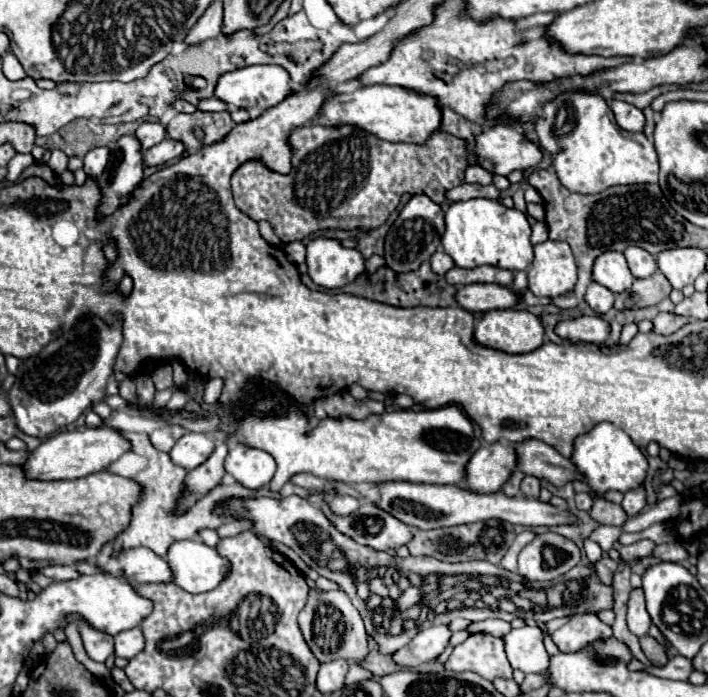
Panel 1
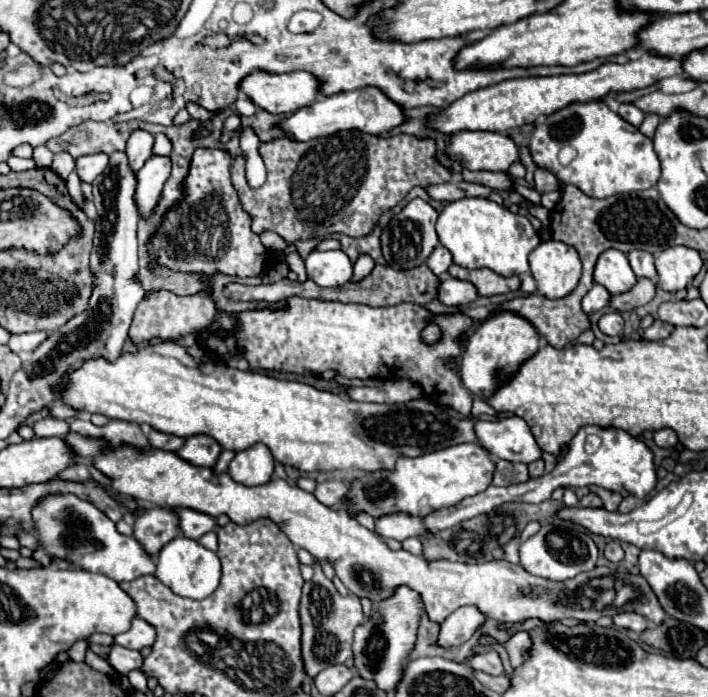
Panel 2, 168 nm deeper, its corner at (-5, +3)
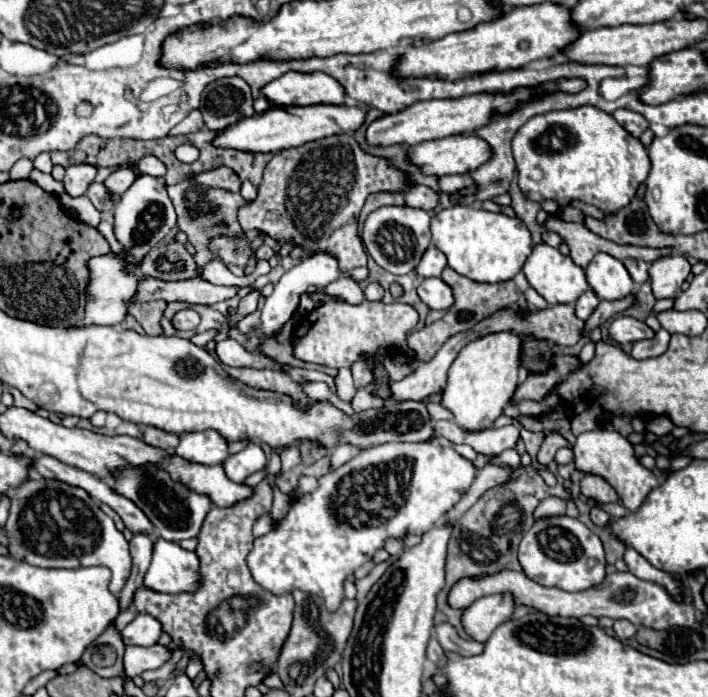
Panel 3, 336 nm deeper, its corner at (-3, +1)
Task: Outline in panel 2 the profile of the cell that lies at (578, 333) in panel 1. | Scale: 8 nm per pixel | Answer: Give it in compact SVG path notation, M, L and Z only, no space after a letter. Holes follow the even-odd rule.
M611 312L611 314L601 316L599 328L607 336L621 336L623 334L623 318L621 318L621 314L619 312Z

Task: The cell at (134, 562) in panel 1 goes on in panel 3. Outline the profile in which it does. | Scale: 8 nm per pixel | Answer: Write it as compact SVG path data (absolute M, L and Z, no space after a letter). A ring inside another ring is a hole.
M29 480L17 488L11 500L11 512L5 526L9 552L15 560L23 560L39 568L83 568L107 566L111 570L109 590L119 596L129 570L131 554L125 536L115 528L113 520L103 514L99 502L85 490L55 480Z

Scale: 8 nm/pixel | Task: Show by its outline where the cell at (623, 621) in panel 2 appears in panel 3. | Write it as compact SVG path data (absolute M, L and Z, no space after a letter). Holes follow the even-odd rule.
M615 620L615 626L613 626L615 634L619 640L627 640L627 638L633 638L635 632L637 632L637 626L627 622L627 620Z

